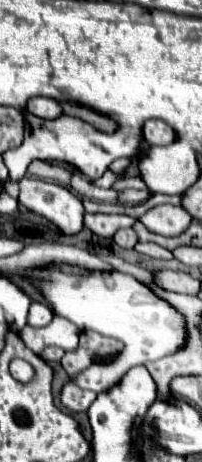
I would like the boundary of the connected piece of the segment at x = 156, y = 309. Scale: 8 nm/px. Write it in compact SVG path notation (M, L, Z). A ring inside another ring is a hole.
M46 264L42 268L26 268L18 274L44 296L56 316L70 320L80 331L94 330L124 343L120 356L98 360L76 374L76 386L82 390L106 392L132 366L164 358L184 346L184 318L130 274L118 270L86 270L72 264Z

